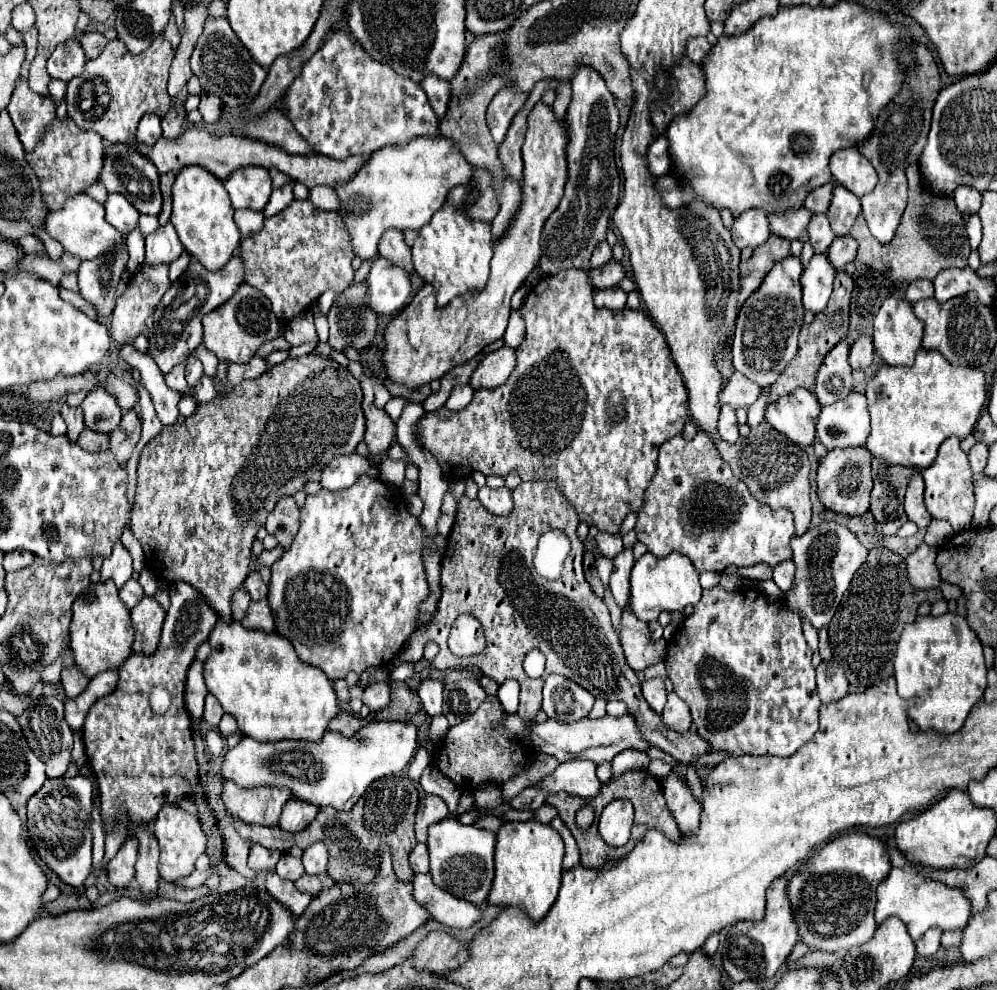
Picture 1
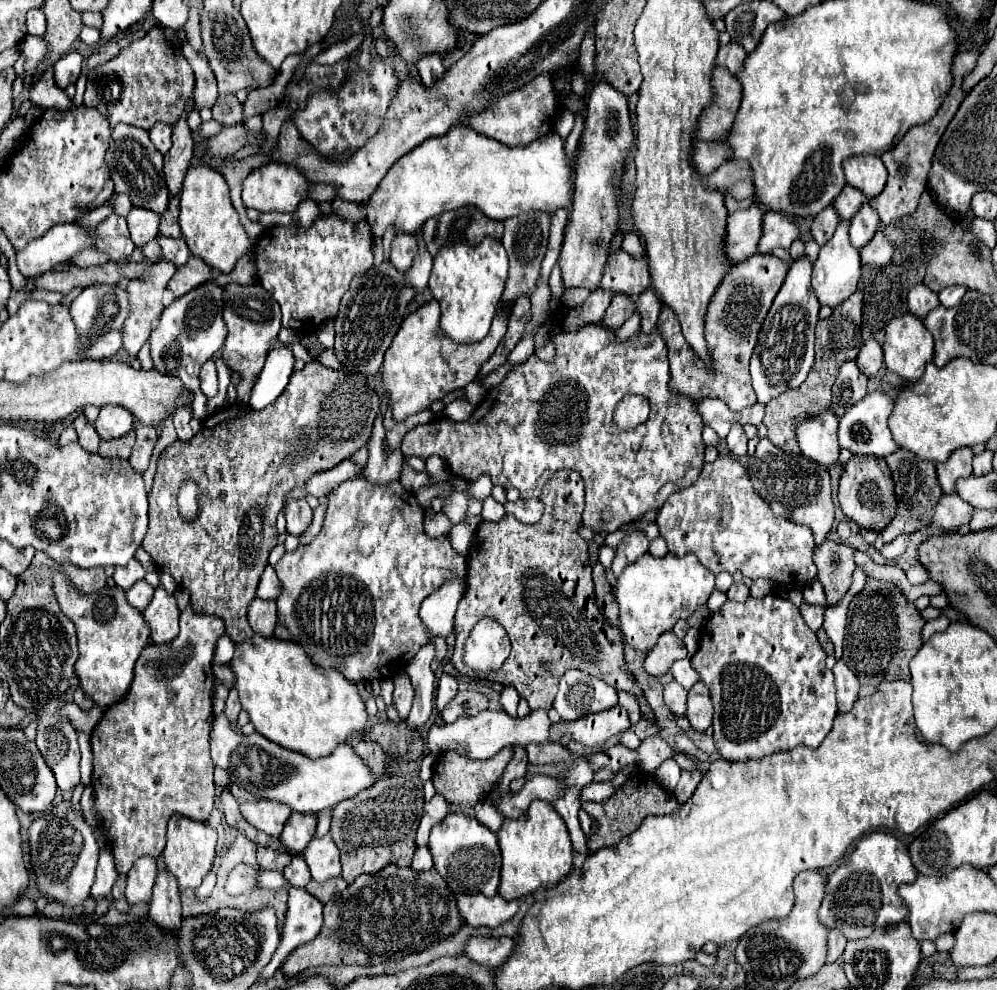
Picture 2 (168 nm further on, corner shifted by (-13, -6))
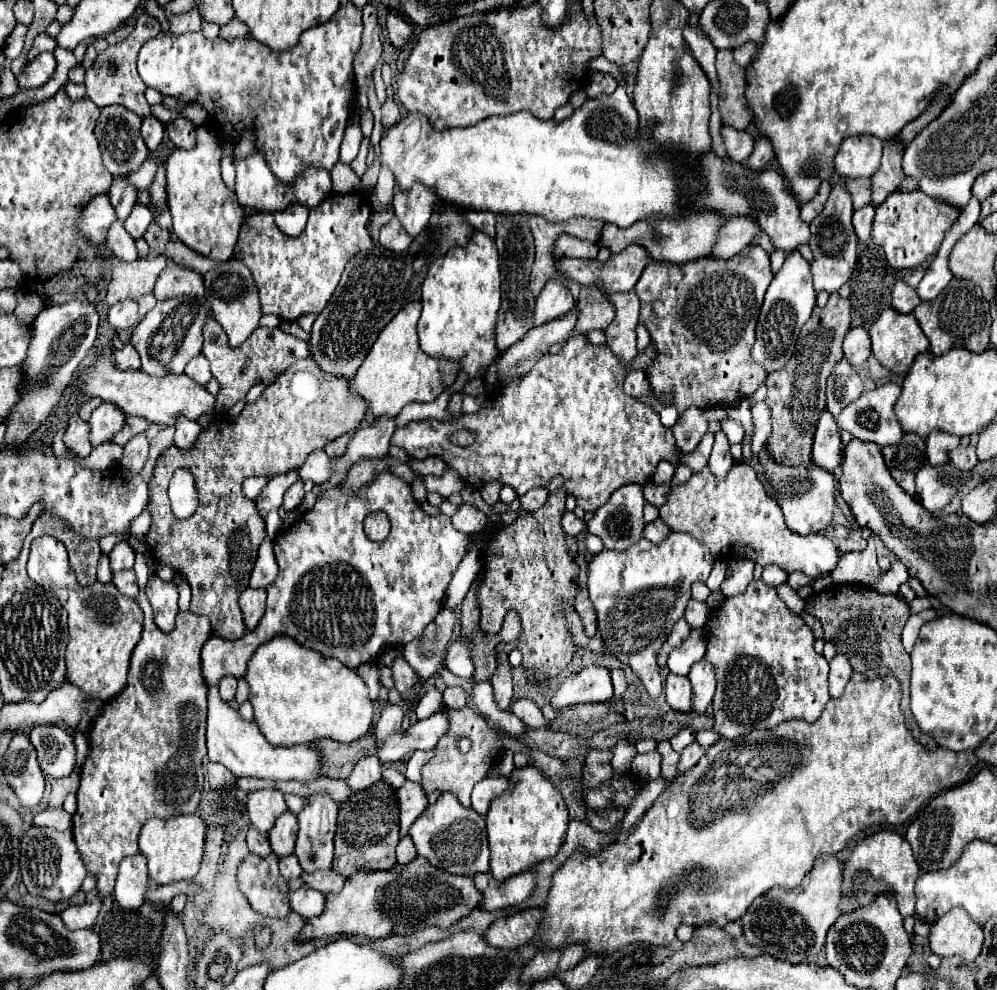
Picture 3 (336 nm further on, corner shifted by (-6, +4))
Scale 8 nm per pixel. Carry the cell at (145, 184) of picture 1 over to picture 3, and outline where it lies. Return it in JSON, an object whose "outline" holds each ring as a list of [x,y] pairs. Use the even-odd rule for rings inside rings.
{"outline":[[[122,106],[102,108],[102,114],[100,114],[98,124],[96,124],[96,138],[98,138],[98,146],[100,146],[100,152],[102,152],[104,166],[112,176],[132,174],[148,158],[150,150],[146,148],[146,144],[144,144],[144,140],[140,136],[140,126],[142,126],[142,118],[136,116],[130,110],[124,110]]]}

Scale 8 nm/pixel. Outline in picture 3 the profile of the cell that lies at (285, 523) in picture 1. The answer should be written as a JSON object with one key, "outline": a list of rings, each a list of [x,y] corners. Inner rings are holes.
{"outline":[[[296,482],[294,486],[290,486],[290,490],[284,494],[284,510],[294,510],[294,508],[298,508],[300,506],[300,502],[302,502],[302,498],[304,498],[304,490],[302,490],[302,482]]]}

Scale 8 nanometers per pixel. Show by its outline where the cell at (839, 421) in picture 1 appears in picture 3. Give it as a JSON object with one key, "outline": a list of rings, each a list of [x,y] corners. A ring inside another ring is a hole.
{"outline":[[[884,384],[880,388],[866,390],[856,402],[852,402],[850,406],[846,406],[846,410],[842,410],[842,414],[836,418],[836,424],[840,426],[840,430],[850,432],[858,440],[874,442],[878,446],[896,444],[904,434],[904,430],[900,428],[896,416],[894,416],[894,410],[892,410],[898,396],[900,396],[900,386],[896,386],[896,384]]]}

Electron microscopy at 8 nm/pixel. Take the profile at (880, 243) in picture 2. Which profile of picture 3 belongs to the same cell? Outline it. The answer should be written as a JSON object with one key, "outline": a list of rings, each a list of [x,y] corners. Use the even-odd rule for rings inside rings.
{"outline":[[[892,192],[884,204],[876,208],[876,218],[872,226],[872,240],[884,248],[886,256],[890,258],[892,268],[914,268],[920,266],[924,260],[934,256],[940,248],[946,228],[958,218],[958,208],[934,200],[924,192]]]}

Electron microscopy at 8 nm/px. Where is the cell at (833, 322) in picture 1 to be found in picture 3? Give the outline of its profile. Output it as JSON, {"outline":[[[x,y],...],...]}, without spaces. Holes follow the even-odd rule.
{"outline":[[[838,292],[830,294],[830,300],[824,308],[814,308],[810,320],[802,326],[796,352],[788,360],[788,364],[772,372],[766,378],[768,394],[766,402],[772,414],[772,434],[768,436],[768,450],[774,454],[778,464],[798,466],[798,464],[812,464],[810,448],[814,430],[818,424],[820,414],[826,408],[826,378],[830,376],[832,368],[842,360],[842,342],[850,330],[850,300],[842,298]]]}

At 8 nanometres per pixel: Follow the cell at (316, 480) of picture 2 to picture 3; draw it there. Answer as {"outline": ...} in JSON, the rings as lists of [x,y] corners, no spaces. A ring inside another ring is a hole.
{"outline":[[[290,470],[286,474],[278,474],[274,478],[270,478],[268,486],[262,490],[262,494],[256,498],[256,506],[258,506],[258,512],[266,518],[266,514],[272,510],[272,508],[280,508],[282,506],[282,496],[284,492],[294,484],[298,482],[298,470]]]}

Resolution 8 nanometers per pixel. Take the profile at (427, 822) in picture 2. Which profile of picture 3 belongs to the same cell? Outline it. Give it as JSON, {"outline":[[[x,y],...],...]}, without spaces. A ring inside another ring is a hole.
{"outline":[[[406,782],[402,788],[398,788],[398,802],[400,802],[400,838],[408,836],[410,826],[414,820],[420,818],[422,810],[426,810],[428,796],[416,782]]]}

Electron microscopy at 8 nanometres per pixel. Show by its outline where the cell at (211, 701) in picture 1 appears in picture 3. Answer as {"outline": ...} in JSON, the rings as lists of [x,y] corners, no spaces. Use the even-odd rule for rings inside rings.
{"outline":[[[234,676],[222,678],[220,684],[218,684],[218,688],[220,688],[222,700],[224,700],[224,702],[230,702],[230,700],[234,698],[234,694],[236,694],[236,678],[234,678]]]}

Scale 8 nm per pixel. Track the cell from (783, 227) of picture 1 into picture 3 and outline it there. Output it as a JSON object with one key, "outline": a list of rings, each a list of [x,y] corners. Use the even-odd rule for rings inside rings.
{"outline":[[[736,216],[736,218],[728,220],[726,226],[722,226],[714,252],[710,256],[712,258],[732,258],[732,256],[740,254],[742,250],[746,250],[760,232],[762,232],[762,228],[758,226],[758,222],[754,218]]]}

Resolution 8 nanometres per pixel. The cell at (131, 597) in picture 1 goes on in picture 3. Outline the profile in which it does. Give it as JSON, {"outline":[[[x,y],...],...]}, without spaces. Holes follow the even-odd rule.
{"outline":[[[122,570],[122,572],[116,572],[114,578],[112,578],[112,582],[114,582],[114,586],[120,590],[120,594],[124,594],[124,596],[128,596],[128,598],[136,598],[138,592],[140,592],[134,570]]]}

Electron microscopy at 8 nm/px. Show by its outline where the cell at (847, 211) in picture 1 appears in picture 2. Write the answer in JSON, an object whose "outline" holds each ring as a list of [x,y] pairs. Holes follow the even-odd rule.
{"outline":[[[865,204],[865,208],[861,208],[861,212],[857,212],[857,216],[851,218],[851,230],[849,230],[851,244],[855,248],[863,248],[875,236],[877,228],[879,228],[879,216],[869,204]]]}

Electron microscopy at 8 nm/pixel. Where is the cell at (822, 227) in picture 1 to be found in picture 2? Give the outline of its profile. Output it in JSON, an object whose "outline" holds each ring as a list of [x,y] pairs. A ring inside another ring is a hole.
{"outline":[[[833,206],[825,208],[823,212],[819,212],[819,214],[813,218],[813,222],[811,222],[813,240],[815,240],[819,246],[823,246],[823,244],[833,236],[839,220],[841,220],[841,218],[839,218],[839,214],[837,214],[837,210],[835,210]]]}

